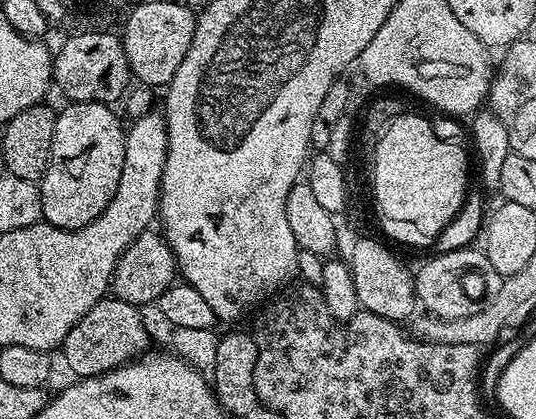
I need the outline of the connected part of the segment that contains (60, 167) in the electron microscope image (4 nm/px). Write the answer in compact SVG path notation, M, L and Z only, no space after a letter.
M75 101L66 106L65 110L57 113L55 135L51 139L51 159L39 182L41 215L48 225L60 229L81 229L105 210L119 187L119 175L123 175L126 130L123 125L121 129L121 121L109 105L98 101Z

